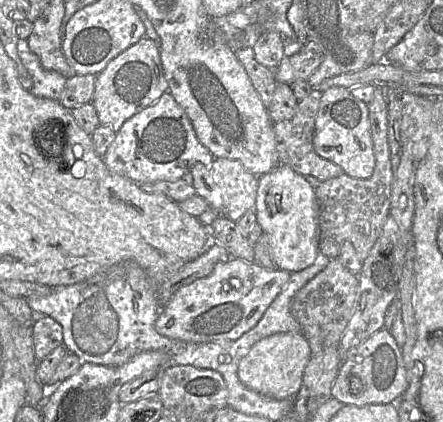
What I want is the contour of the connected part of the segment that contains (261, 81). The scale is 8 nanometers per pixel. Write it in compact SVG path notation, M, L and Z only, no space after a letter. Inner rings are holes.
M253 47L239 49L236 51L236 55L245 68L264 106L267 108L272 101L277 84L274 78L274 70L256 61Z

